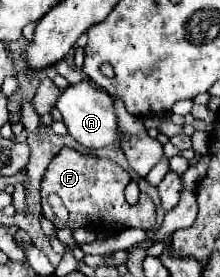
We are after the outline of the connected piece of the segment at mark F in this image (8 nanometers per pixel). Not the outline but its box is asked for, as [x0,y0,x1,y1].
[40,148,156,232]

